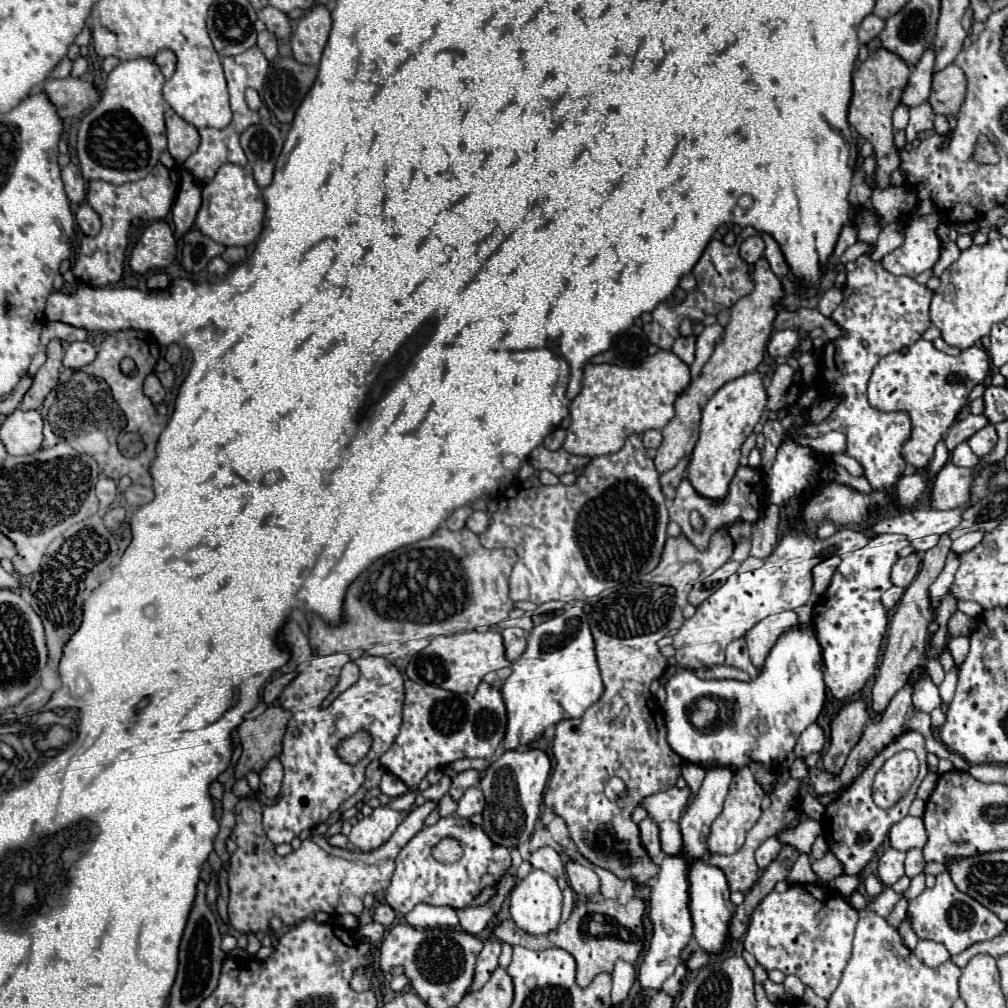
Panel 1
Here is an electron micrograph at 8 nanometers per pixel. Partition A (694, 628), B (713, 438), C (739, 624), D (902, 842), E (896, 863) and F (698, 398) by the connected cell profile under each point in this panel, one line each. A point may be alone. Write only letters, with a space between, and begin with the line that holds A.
A C
B
D
E
F

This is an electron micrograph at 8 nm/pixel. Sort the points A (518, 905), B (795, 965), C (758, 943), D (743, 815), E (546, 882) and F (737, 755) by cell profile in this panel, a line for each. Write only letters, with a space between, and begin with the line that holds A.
A E
B C
D
F

